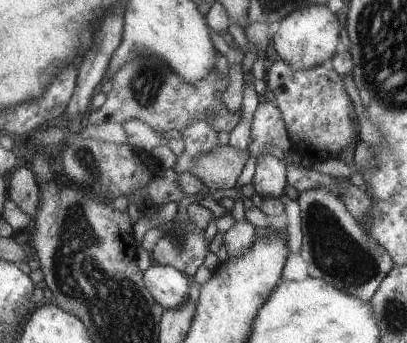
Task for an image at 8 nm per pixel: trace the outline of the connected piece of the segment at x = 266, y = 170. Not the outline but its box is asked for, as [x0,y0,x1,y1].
[252,154,286,198]

